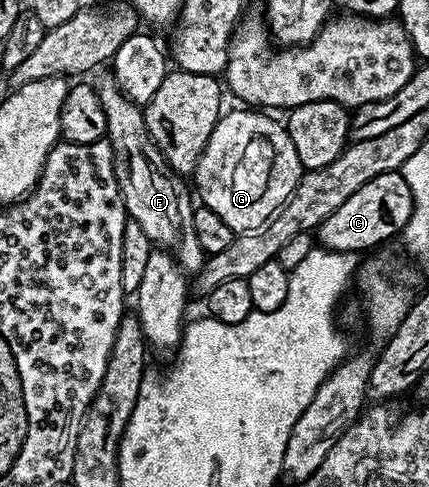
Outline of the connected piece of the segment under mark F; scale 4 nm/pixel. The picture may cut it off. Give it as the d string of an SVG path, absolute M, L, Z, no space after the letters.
M114 82L99 85L98 91L102 110L106 110L106 139L114 154L116 181L122 190L122 198L130 219L142 226L146 238L150 238L153 245L171 252L177 265L185 273L199 272L204 265L206 254L194 234L194 196L190 188L188 193L188 188L184 185L187 184L185 177L178 176L164 161L163 154L146 130L146 118L141 105L126 98L124 91Z

